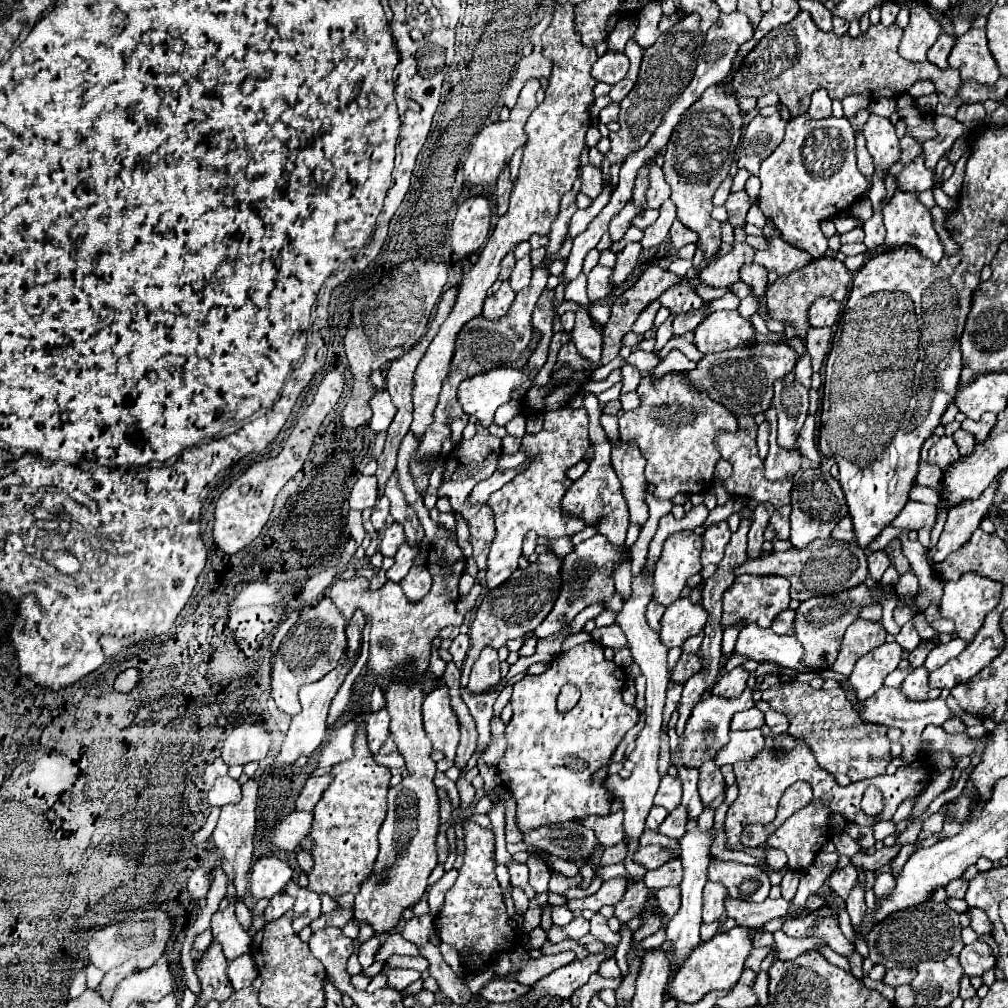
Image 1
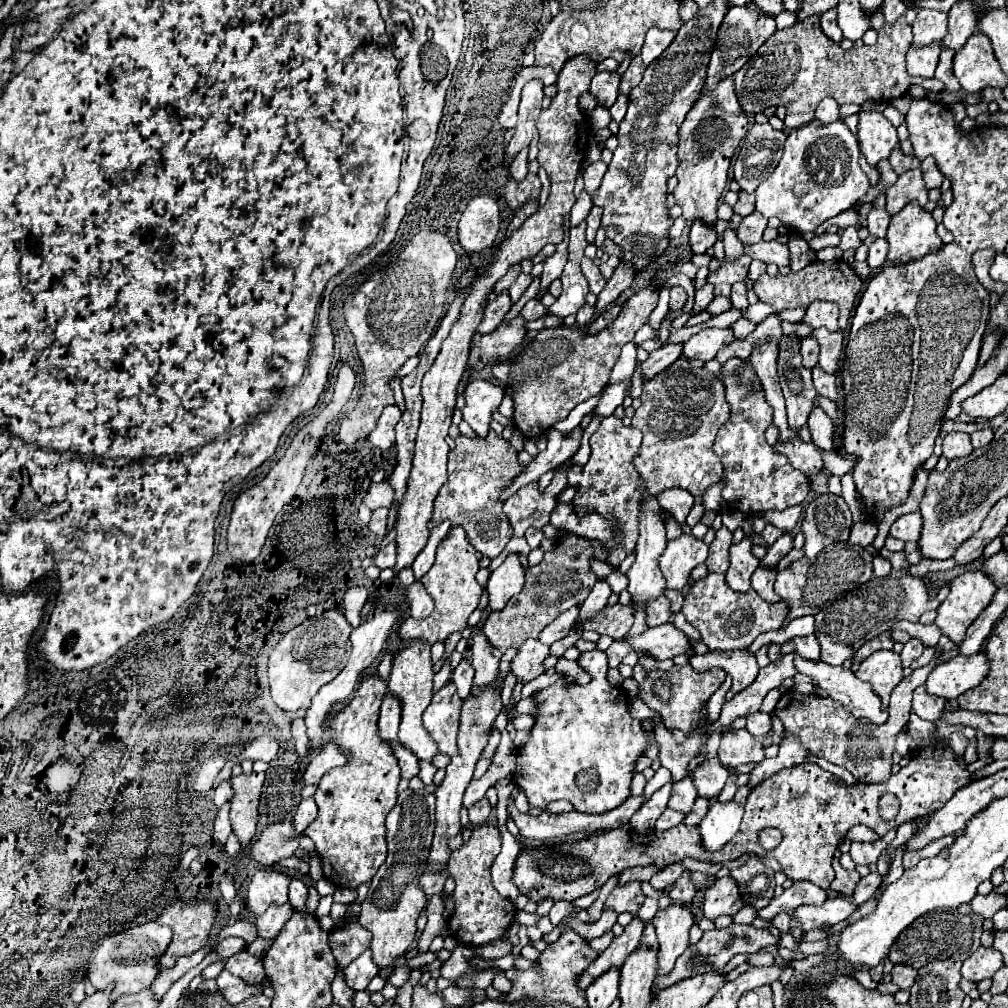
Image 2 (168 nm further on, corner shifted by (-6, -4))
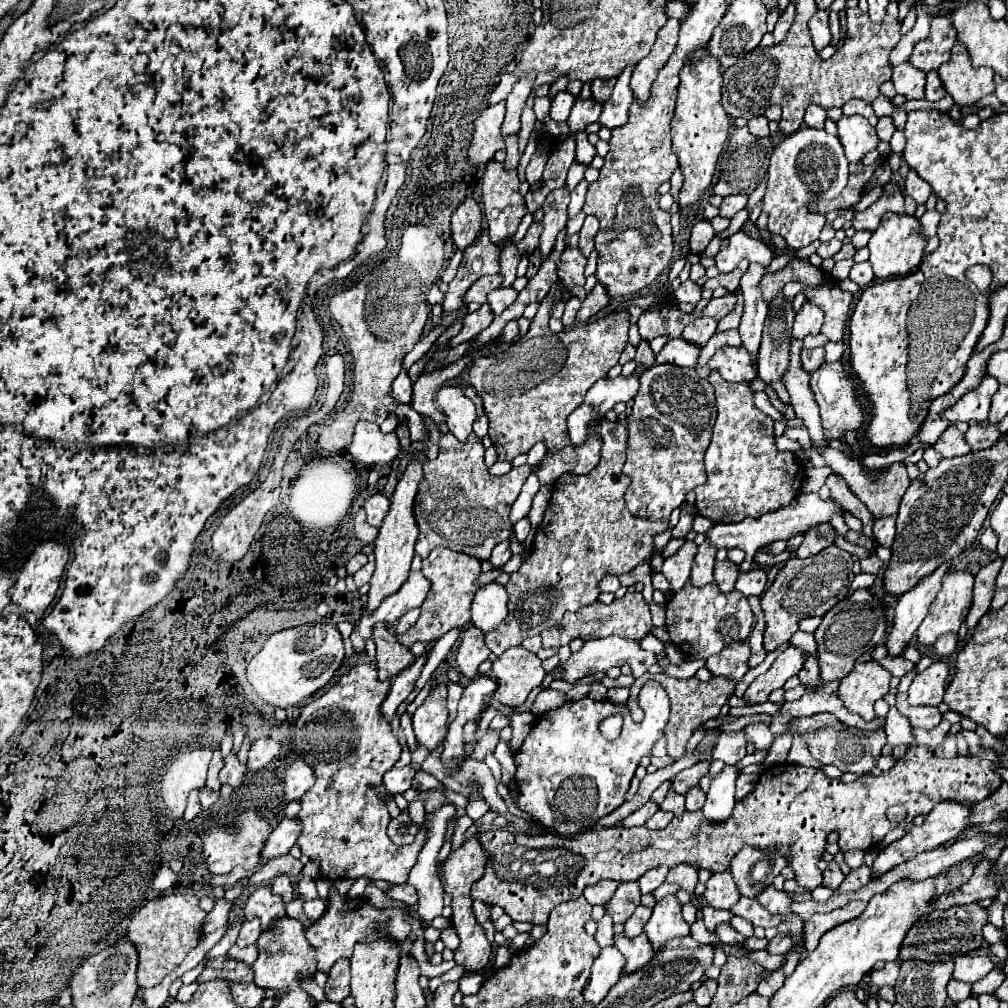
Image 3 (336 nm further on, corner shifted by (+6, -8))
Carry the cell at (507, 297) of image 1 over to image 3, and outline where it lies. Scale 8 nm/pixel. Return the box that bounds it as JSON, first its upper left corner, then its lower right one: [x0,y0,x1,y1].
[450,303,494,347]

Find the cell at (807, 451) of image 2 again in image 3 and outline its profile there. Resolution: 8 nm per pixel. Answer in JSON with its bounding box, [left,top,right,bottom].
[776,435,801,454]

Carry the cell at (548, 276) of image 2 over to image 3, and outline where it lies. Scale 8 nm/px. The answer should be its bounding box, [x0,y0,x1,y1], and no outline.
[540,187,570,261]

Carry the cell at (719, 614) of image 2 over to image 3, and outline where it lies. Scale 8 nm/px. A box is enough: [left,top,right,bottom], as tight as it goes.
[666,581,754,659]

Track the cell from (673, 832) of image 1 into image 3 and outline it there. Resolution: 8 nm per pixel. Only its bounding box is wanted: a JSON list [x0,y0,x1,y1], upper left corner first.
[686,787,704,811]

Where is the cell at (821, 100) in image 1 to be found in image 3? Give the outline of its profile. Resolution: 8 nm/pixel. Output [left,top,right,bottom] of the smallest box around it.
[804,105,826,129]

